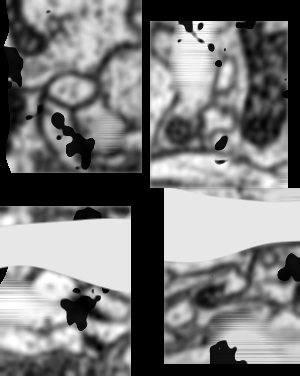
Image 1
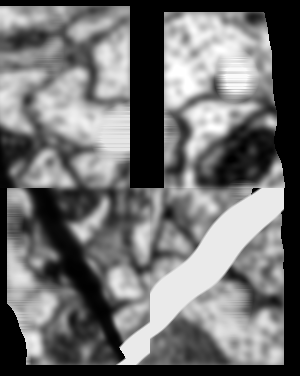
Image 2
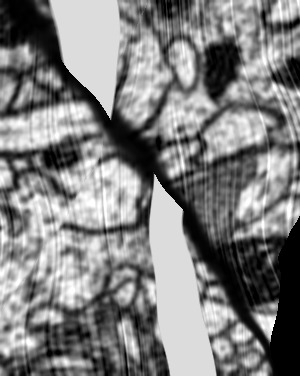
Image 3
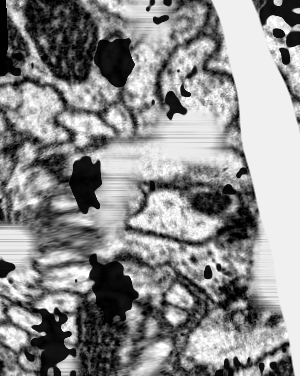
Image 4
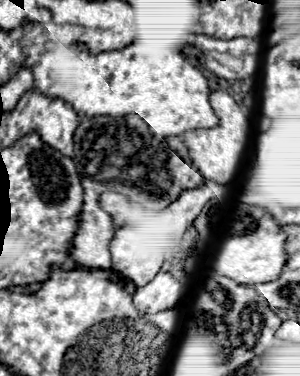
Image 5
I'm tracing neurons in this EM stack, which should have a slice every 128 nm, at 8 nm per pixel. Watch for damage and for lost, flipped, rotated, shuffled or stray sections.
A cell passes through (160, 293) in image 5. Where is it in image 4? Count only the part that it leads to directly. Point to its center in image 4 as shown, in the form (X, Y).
(182, 297)

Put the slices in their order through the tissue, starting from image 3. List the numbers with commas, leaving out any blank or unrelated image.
3, 4, 1, 2, 5

